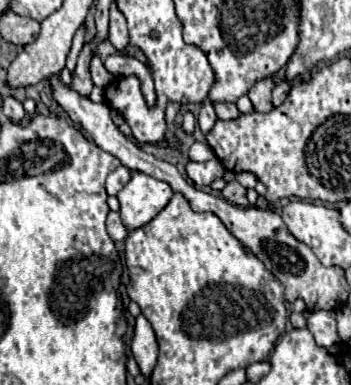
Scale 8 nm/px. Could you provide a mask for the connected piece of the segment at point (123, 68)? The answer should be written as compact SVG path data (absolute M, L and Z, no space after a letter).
M112 55L112 57L106 57L104 61L104 67L112 73L112 75L136 75L140 77L142 81L142 91L144 91L144 97L146 101L152 105L156 95L154 95L154 81L152 81L152 75L150 71L134 57L122 57L122 55Z

